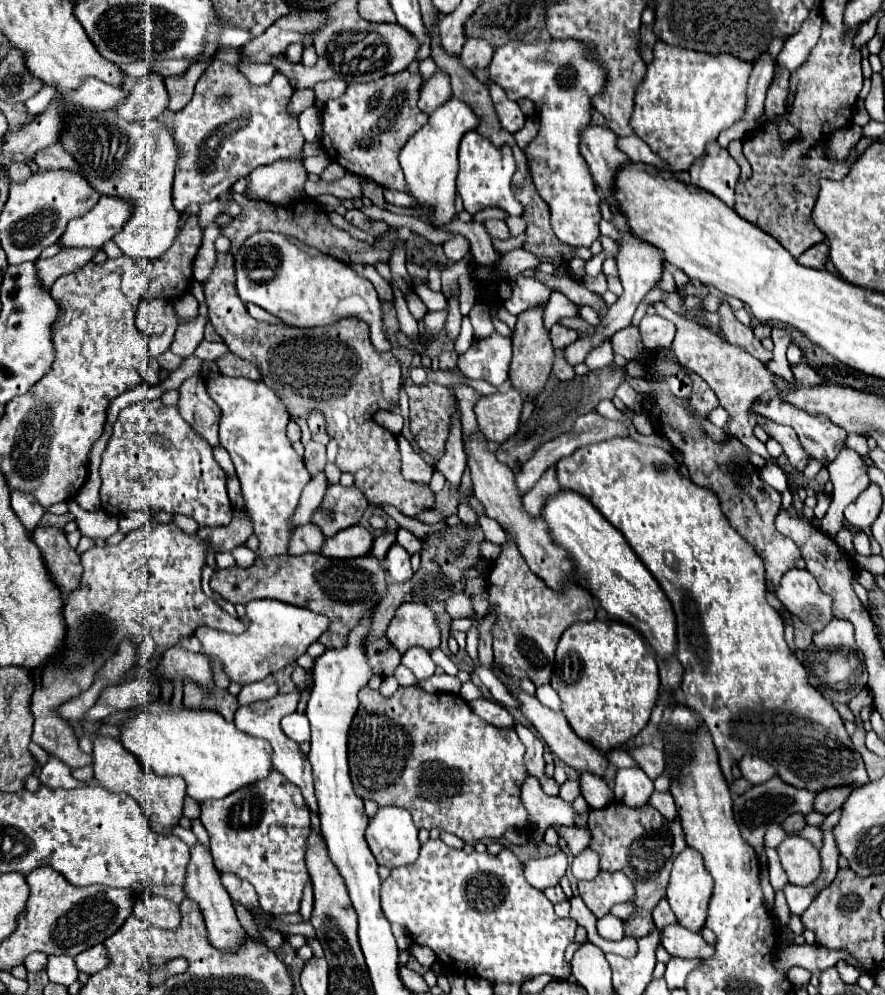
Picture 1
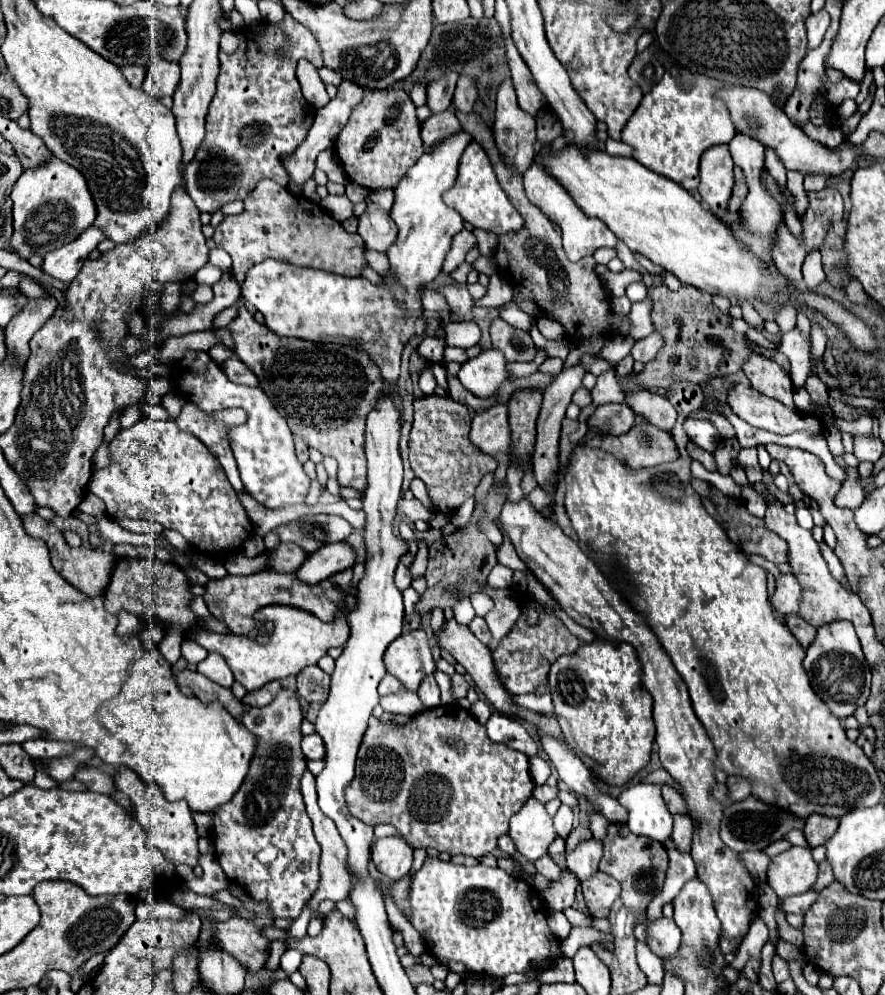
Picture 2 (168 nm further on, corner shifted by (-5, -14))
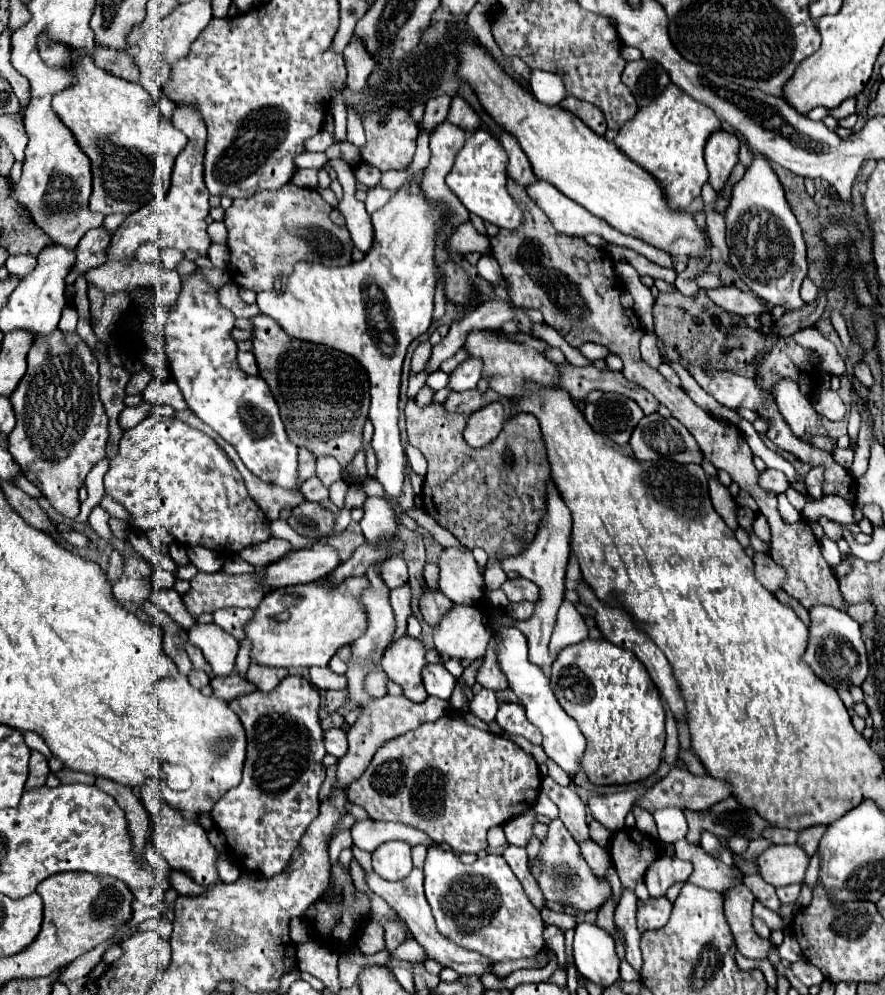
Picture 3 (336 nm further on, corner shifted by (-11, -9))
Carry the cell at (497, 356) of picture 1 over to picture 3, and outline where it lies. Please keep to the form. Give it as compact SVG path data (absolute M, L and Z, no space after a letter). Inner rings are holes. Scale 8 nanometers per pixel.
M467 358L465 362L461 362L453 370L449 388L459 390L459 392L469 390L469 388L475 388L477 382L481 380L481 372L483 372L483 360L481 358Z

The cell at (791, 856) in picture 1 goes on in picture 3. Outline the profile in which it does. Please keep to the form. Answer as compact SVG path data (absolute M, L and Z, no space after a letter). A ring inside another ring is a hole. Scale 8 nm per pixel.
M773 844L757 858L761 876L771 886L789 886L789 884L801 884L809 866L809 856L805 850L797 844L793 846L779 846Z

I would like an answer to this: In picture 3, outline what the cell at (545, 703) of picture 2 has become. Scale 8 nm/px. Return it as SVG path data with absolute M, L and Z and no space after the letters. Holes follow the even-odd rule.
M483 688L479 694L475 694L473 700L469 702L469 712L487 724L495 719L497 711L497 692L487 690L487 688Z

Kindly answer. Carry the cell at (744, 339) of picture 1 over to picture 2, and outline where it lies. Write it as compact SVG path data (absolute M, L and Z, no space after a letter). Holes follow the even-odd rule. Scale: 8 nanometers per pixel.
M751 355L749 363L745 363L743 373L747 375L753 389L759 393L773 397L787 407L793 405L793 383L789 379L789 373L783 371L775 361L763 357L763 355Z

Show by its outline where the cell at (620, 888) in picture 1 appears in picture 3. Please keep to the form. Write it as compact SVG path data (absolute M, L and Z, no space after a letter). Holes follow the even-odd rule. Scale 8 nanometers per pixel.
M589 840L589 842L581 844L581 854L583 854L585 862L589 864L589 868L593 870L593 874L595 874L599 880L605 880L605 882L607 882L607 872L609 872L609 868L611 868L607 850Z

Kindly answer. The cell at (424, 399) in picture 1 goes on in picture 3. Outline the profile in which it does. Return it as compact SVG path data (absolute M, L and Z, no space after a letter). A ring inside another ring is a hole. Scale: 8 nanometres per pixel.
M411 398L405 408L405 418L407 418L409 444L419 448L429 464L425 484L423 484L423 494L421 494L429 516L439 526L453 532L457 540L463 542L467 548L479 546L487 554L495 552L497 548L503 548L507 556L519 554L521 544L527 546L533 540L545 510L545 484L549 478L549 462L545 456L545 446L543 446L537 418L527 412L511 416L505 422L501 434L493 440L493 444L483 448L467 446L467 442L463 440L465 416L447 412L443 404L431 402L419 408L415 404L415 398Z

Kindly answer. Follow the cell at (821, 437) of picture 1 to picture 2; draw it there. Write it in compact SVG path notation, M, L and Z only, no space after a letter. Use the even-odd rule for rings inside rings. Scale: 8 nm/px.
M737 383L733 391L729 391L727 403L737 417L741 417L743 421L747 421L757 429L765 429L771 433L789 435L791 431L801 431L801 429L819 433L823 429L819 417L811 413L797 415L797 411L791 411L777 399L769 399L743 383Z

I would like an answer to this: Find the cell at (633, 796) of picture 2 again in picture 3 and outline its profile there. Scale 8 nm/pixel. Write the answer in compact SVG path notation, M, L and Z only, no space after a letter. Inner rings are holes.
M657 808L653 810L653 818L657 824L659 840L665 844L673 844L687 834L687 822L681 808Z

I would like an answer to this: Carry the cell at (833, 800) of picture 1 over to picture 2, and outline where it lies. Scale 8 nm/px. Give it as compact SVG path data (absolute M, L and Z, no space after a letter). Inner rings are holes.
M811 815L807 821L805 821L805 827L803 827L803 833L805 833L805 839L809 843L809 847L819 847L823 845L833 833L835 833L835 827L839 825L837 819L833 817L823 817L823 815Z

